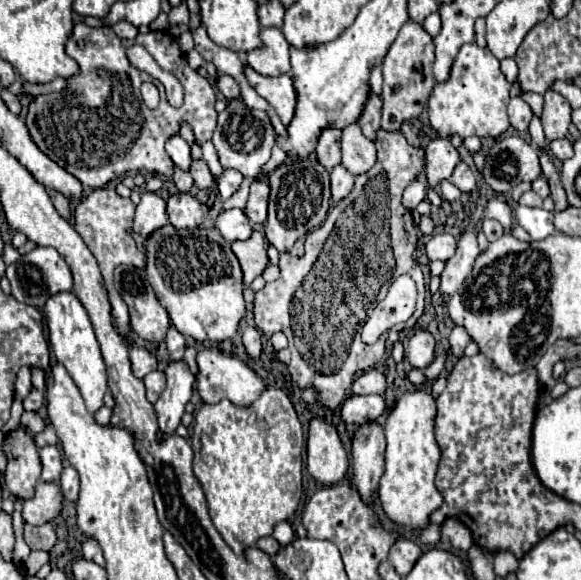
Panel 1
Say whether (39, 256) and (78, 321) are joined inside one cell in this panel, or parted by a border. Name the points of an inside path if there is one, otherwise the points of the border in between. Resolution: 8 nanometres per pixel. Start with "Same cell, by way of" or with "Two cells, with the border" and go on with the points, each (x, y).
Two cells, with the border (42, 309), (44, 308), (46, 301), (50, 297), (52, 297), (52, 295), (72, 290)

